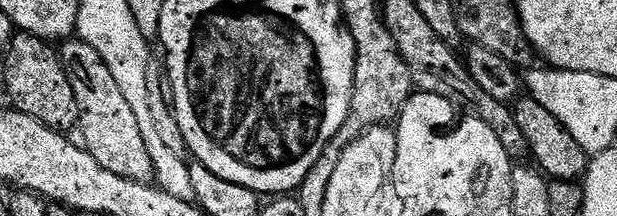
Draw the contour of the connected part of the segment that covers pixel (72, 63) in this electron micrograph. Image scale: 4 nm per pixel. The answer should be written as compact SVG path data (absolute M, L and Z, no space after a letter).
M78 39L62 42L57 52L77 99L77 133L83 136L82 148L93 155L93 159L97 159L97 163L101 163L105 171L113 171L113 175L128 177L131 181L154 182L153 159L149 159L149 147L145 147L145 138L137 124L137 115L133 115L133 107L129 107L125 94L118 89L109 67L105 67L105 59L101 59L101 55L97 55L97 51L89 47L89 43Z

